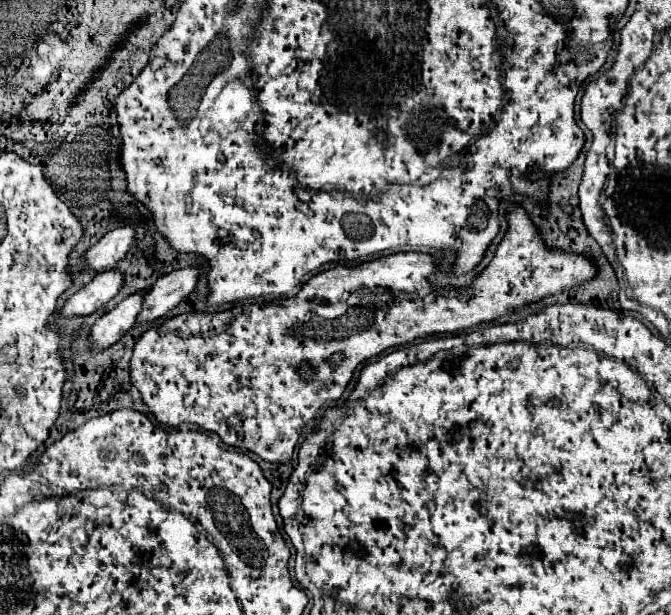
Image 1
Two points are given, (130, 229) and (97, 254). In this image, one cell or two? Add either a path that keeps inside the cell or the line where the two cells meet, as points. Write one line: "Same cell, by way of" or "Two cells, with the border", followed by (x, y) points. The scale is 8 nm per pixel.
Same cell, by way of (114, 240)

